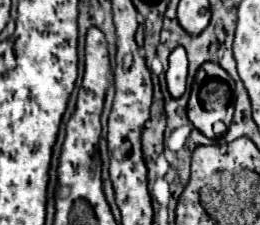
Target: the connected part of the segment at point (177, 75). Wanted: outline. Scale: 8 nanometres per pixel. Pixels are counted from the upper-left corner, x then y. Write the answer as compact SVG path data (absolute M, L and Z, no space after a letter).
M177 46L169 56L169 70L167 70L167 86L173 98L183 96L187 80L187 54L181 46Z

